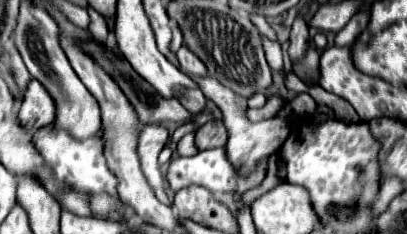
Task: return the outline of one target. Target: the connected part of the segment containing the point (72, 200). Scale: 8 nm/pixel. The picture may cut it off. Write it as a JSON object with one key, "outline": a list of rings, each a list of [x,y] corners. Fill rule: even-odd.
{"outline":[[[46,126],[46,128],[40,128],[36,134],[34,134],[34,144],[36,148],[40,150],[40,154],[44,156],[44,160],[52,166],[52,170],[60,176],[64,176],[64,180],[68,182],[68,186],[72,190],[68,192],[62,192],[60,194],[60,204],[62,208],[66,208],[68,212],[76,212],[78,216],[92,216],[90,212],[90,206],[88,206],[88,196],[90,194],[96,194],[96,192],[108,192],[112,196],[118,196],[116,192],[116,176],[108,170],[106,166],[106,158],[102,154],[102,132],[92,138],[92,140],[76,140],[72,138],[66,130],[56,130],[54,126]]]}

